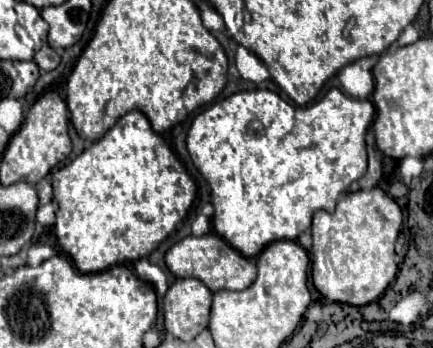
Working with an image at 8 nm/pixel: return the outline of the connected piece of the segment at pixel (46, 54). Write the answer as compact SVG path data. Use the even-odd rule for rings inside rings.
M44 45L44 47L36 53L34 61L36 61L36 65L38 65L42 71L52 71L52 69L56 69L56 67L60 65L60 55L58 55L50 45Z

